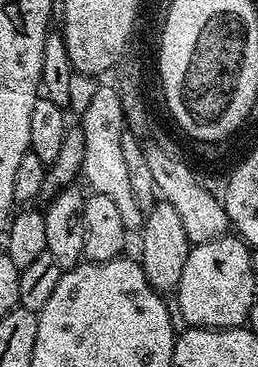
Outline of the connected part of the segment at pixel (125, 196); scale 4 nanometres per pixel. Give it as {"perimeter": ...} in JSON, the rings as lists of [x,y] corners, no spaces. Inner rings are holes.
{"perimeter":[[[114,86],[99,87],[90,98],[84,112],[81,127],[85,134],[85,158],[82,177],[86,178],[94,193],[105,194],[111,199],[121,214],[121,222],[128,230],[139,230],[145,219],[144,209],[139,208],[130,189],[128,159],[123,154],[123,130],[125,116],[122,111],[119,91]]]}

